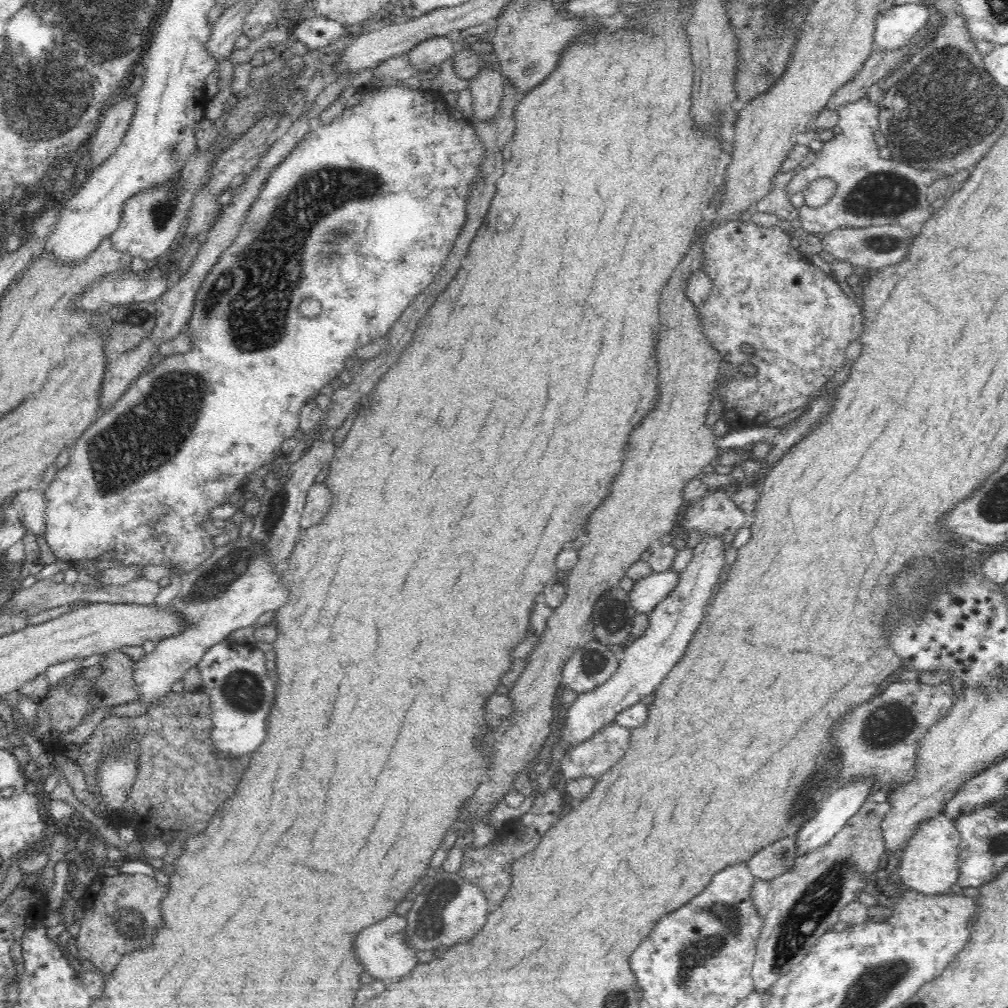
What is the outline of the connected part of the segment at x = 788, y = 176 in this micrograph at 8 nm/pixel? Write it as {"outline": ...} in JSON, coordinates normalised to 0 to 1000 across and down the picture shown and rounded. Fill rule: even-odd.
{"outline":[[[804,149],[802,155],[800,155],[800,159],[798,159],[792,168],[783,169],[782,171],[772,171],[768,179],[766,179],[766,183],[764,183],[762,192],[751,200],[751,208],[755,211],[769,212],[776,218],[785,219],[792,215],[793,207],[790,207],[784,201],[784,193],[780,186],[782,181],[793,172],[794,168],[799,168],[810,159],[810,153],[811,151]]]}

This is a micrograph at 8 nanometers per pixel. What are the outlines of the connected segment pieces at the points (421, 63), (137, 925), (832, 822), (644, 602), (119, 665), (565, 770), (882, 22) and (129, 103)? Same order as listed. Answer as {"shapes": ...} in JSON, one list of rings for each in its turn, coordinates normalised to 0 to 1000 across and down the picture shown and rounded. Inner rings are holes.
{"shapes":[[[[435,36],[421,40],[406,50],[403,55],[410,67],[423,69],[423,67],[438,63],[442,59],[452,54],[454,48],[454,45],[448,44],[446,38]]],[[[106,862],[97,868],[81,889],[81,918],[75,931],[80,950],[107,965],[129,942],[151,938],[155,925],[163,919],[159,895],[165,887],[165,879],[143,867],[117,867]]],[[[853,770],[851,774],[845,774],[841,778],[837,778],[835,782],[831,782],[820,790],[819,794],[815,797],[815,800],[812,802],[812,808],[802,813],[798,819],[794,820],[790,831],[790,842],[791,847],[801,848],[802,846],[819,839],[823,836],[823,833],[831,827],[832,824],[835,824],[837,819],[852,806],[853,802],[858,798],[858,795],[861,792],[864,792],[862,789],[863,785],[868,785],[869,780],[868,776],[864,772],[858,772],[858,770]]],[[[663,565],[647,568],[630,576],[624,587],[627,603],[631,608],[644,610],[672,580],[675,567]]],[[[111,645],[101,651],[97,659],[102,663],[99,671],[93,674],[92,685],[87,693],[95,702],[112,701],[137,694],[137,681],[133,678],[134,657],[122,647]]],[[[605,716],[583,734],[562,745],[556,754],[558,775],[577,771],[593,772],[619,752],[624,743],[626,723]]],[[[918,2],[886,5],[881,10],[874,10],[868,22],[866,52],[901,46],[907,34],[919,26],[921,16],[923,13]]],[[[135,94],[123,96],[101,113],[101,118],[91,134],[88,145],[92,168],[97,167],[115,151],[116,145],[126,133],[134,107]]]]}

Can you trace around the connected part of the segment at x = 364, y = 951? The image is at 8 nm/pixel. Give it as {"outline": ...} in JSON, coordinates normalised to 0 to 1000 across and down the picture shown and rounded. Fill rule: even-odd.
{"outline":[[[389,907],[389,909],[377,913],[375,917],[367,919],[361,925],[355,927],[355,931],[353,931],[353,948],[355,948],[357,956],[361,958],[361,962],[367,964],[373,972],[391,975],[399,970],[399,968],[409,964],[409,961],[416,955],[413,952],[415,943],[409,941],[403,936],[402,927],[400,927],[403,920],[403,910]]]}

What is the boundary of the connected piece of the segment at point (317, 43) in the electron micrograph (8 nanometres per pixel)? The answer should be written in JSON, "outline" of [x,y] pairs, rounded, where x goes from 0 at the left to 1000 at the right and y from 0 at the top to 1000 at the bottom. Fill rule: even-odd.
{"outline":[[[302,8],[300,22],[292,26],[291,32],[307,49],[318,50],[318,47],[325,46],[332,40],[341,40],[343,26],[334,20],[321,18],[318,14],[311,12],[309,8]]]}

